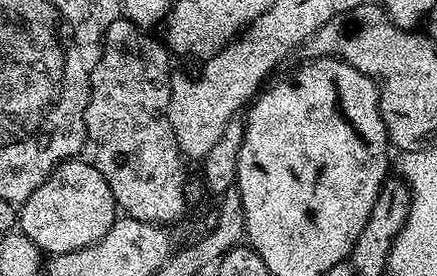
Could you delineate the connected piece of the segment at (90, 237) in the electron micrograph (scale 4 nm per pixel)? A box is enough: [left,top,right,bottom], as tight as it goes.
[19,159,119,255]

